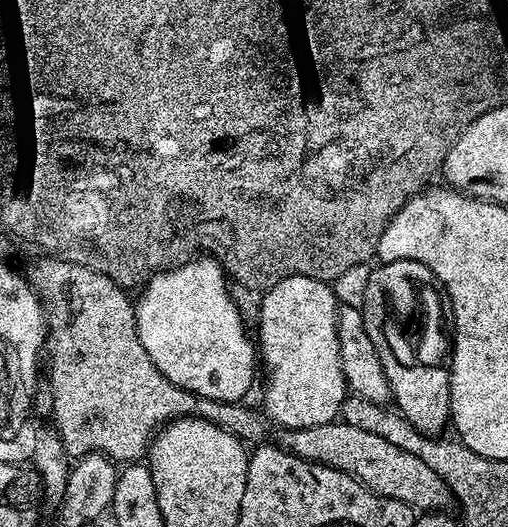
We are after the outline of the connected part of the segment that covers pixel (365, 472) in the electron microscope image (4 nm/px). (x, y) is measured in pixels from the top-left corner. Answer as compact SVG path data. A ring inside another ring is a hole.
M342 420L306 429L281 429L278 434L276 444L287 452L346 473L373 493L395 499L414 511L445 511L450 508L449 504L454 504L455 498L447 483L443 483L443 479L439 479L439 475L435 475L419 455L411 455L411 451L395 447L395 443L387 443L383 435L351 427Z

